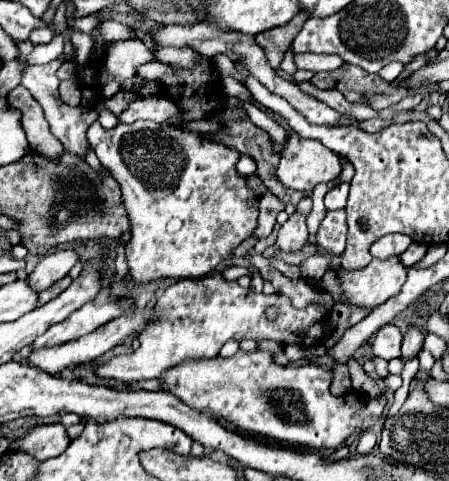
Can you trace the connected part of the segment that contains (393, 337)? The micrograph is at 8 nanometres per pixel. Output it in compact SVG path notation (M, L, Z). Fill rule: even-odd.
M385 325L377 331L377 337L373 341L373 353L377 357L383 357L383 359L389 361L389 359L399 355L401 341L403 341L401 331L395 325Z

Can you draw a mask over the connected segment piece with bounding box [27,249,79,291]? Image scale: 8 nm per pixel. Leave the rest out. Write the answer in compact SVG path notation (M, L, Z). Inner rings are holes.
M57 249L53 253L41 257L35 271L27 277L27 281L33 289L43 291L49 285L53 285L55 281L63 279L77 261L79 261L79 253L75 249Z

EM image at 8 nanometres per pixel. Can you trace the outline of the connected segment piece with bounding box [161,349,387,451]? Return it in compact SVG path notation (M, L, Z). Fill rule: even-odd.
M237 351L233 357L223 359L203 359L203 361L185 361L161 375L163 389L171 391L175 397L179 397L183 403L197 411L211 411L219 417L223 417L231 427L239 429L245 435L251 437L263 437L271 439L279 445L293 445L295 449L303 451L335 451L339 449L353 433L367 431L375 425L375 421L383 415L383 409L387 405L387 393L379 393L379 397L361 395L359 391L349 391L343 397L331 395L329 387L333 381L333 371L317 367L317 365L289 365L281 367L273 361L271 353L255 351L255 353L243 353Z

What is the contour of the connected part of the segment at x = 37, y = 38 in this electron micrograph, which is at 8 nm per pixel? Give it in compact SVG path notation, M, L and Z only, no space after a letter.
M37 27L37 29L33 29L33 33L29 35L29 39L31 39L35 45L39 45L39 43L49 43L49 41L53 39L53 31L51 31L49 27Z

